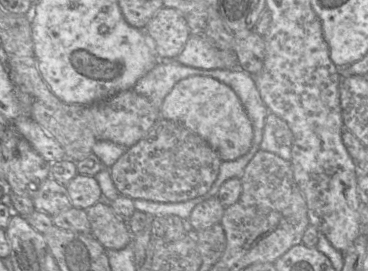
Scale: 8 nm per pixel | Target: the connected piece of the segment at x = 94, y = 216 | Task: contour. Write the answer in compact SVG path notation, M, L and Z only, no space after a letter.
M98 201L85 210L91 225L91 235L105 249L123 249L132 241L128 222L115 214L110 203Z

